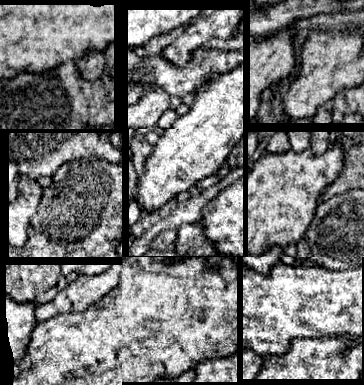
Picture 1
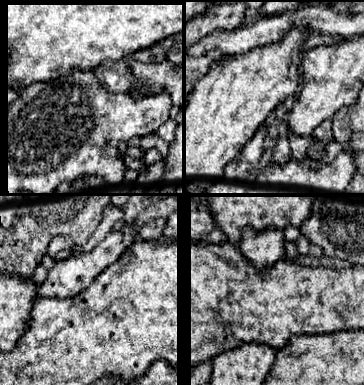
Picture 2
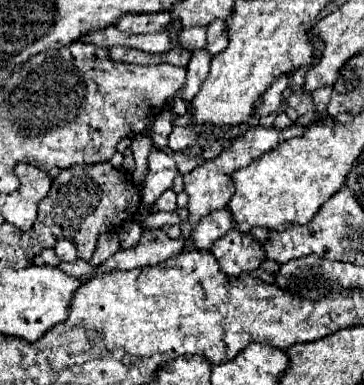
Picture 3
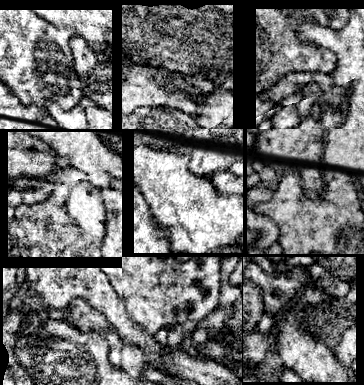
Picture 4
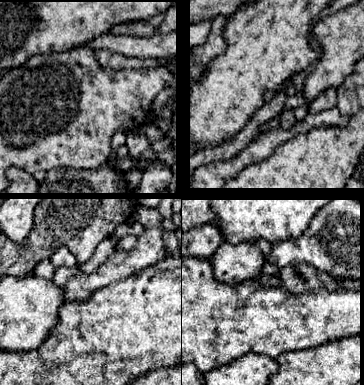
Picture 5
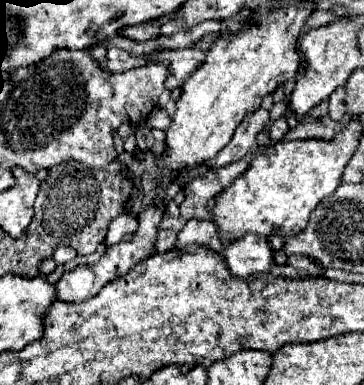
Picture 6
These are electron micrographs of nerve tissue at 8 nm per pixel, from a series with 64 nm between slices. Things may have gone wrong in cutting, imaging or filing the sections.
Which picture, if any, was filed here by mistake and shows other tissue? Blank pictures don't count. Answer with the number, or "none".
4

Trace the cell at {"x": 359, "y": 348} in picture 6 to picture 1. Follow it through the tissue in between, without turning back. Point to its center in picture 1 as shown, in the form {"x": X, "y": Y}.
{"x": 314, "y": 367}

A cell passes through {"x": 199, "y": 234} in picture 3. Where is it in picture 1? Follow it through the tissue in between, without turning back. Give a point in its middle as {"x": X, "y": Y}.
{"x": 191, "y": 245}

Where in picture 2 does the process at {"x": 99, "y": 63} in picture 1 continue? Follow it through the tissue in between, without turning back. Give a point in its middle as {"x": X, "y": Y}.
{"x": 115, "y": 76}

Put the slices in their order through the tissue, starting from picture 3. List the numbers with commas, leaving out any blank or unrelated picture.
3, 5, 6, 2, 1

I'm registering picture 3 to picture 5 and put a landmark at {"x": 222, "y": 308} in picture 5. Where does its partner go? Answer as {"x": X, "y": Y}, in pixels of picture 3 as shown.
{"x": 227, "y": 301}

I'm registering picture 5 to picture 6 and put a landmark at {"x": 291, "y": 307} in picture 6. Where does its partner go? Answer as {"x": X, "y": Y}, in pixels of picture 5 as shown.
{"x": 286, "y": 314}

